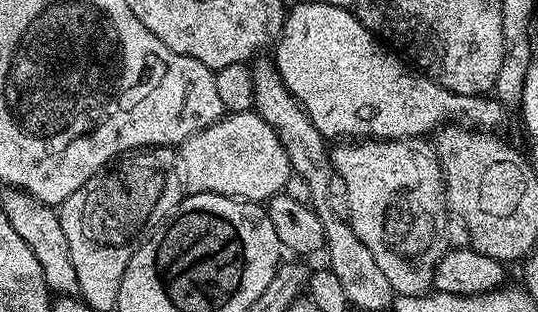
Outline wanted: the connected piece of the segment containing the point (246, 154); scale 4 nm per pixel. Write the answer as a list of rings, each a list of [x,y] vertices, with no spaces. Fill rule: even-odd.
[[[255,111],[222,115],[214,125],[192,133],[179,146],[179,161],[183,166],[183,185],[189,193],[218,193],[224,197],[239,197],[242,201],[268,202],[284,190],[291,176],[287,151],[277,132]]]

